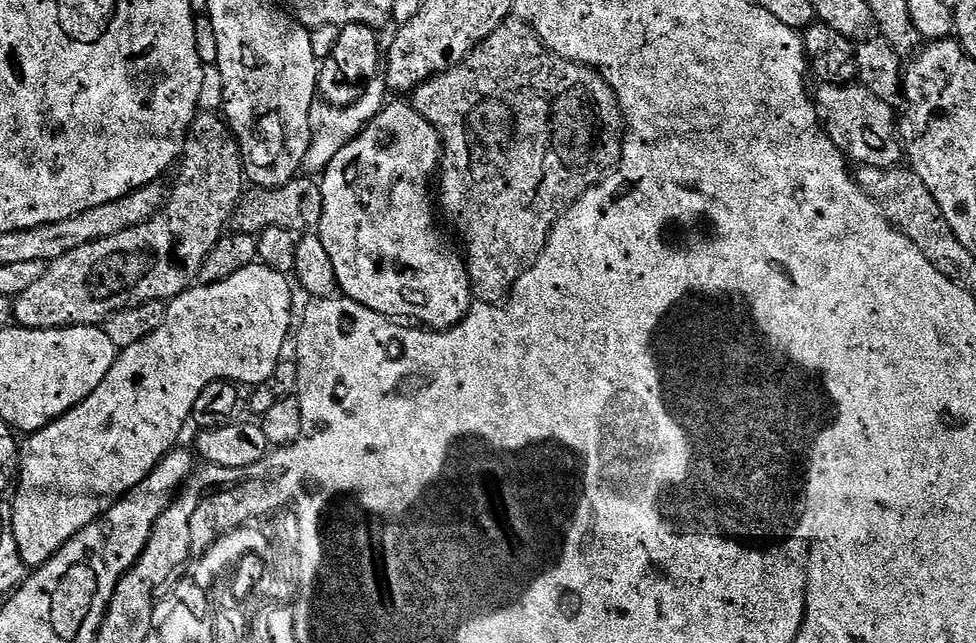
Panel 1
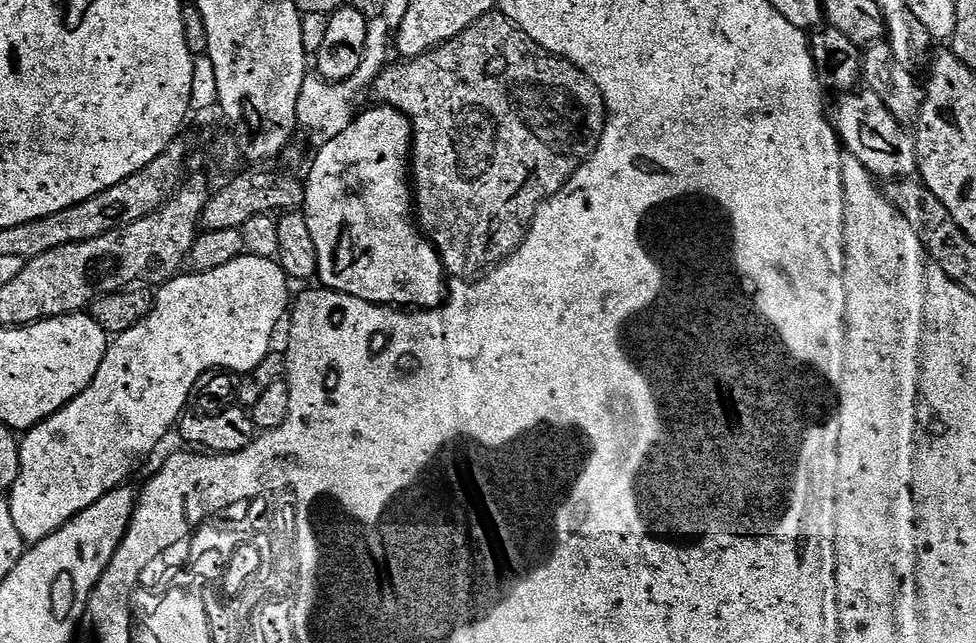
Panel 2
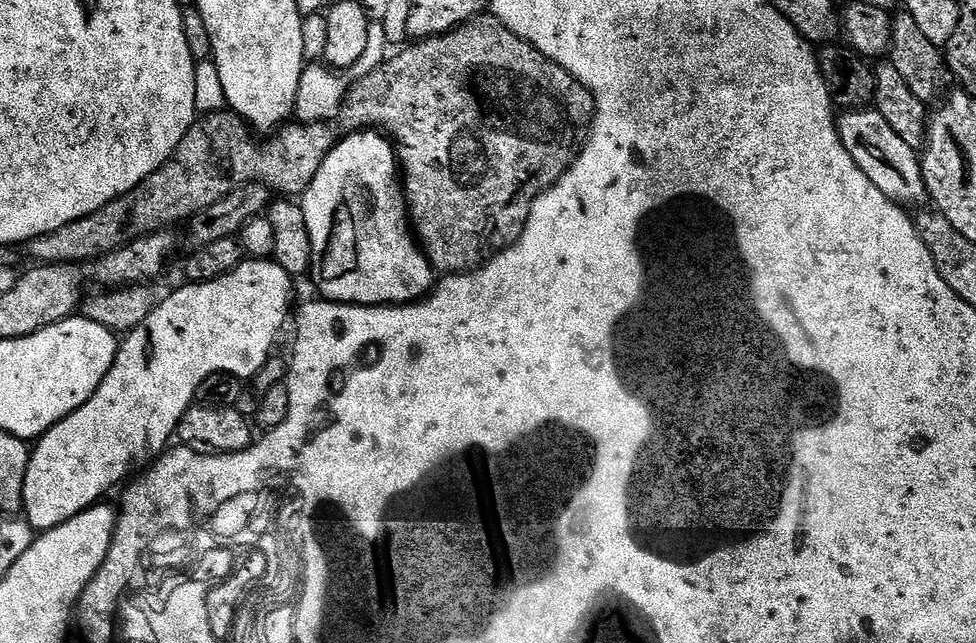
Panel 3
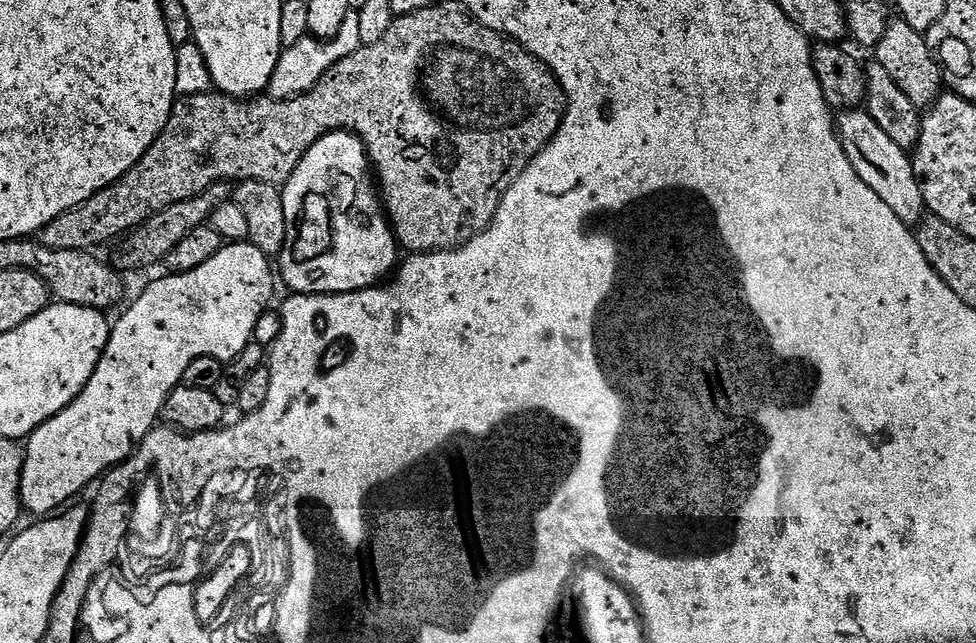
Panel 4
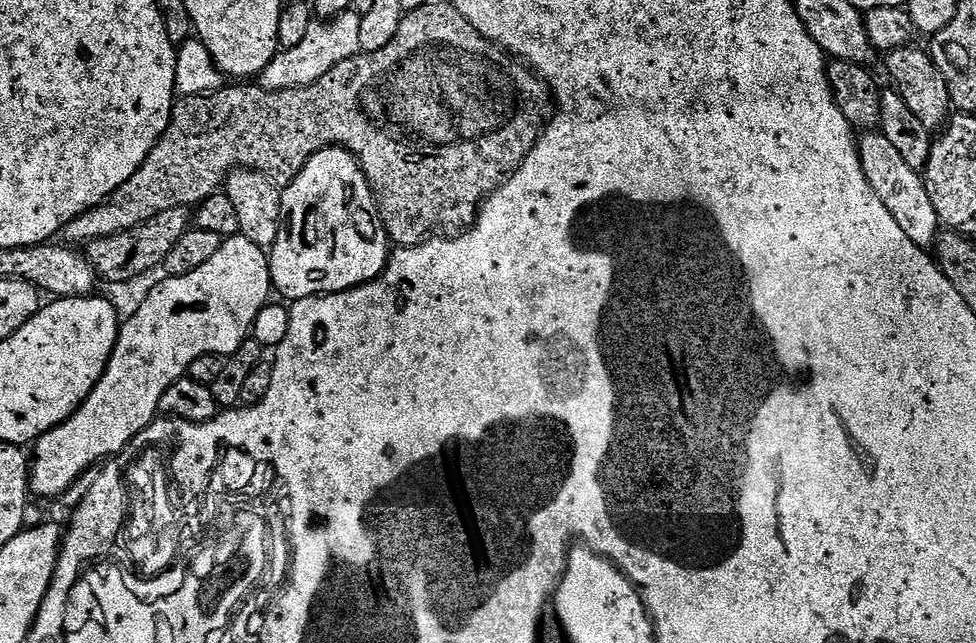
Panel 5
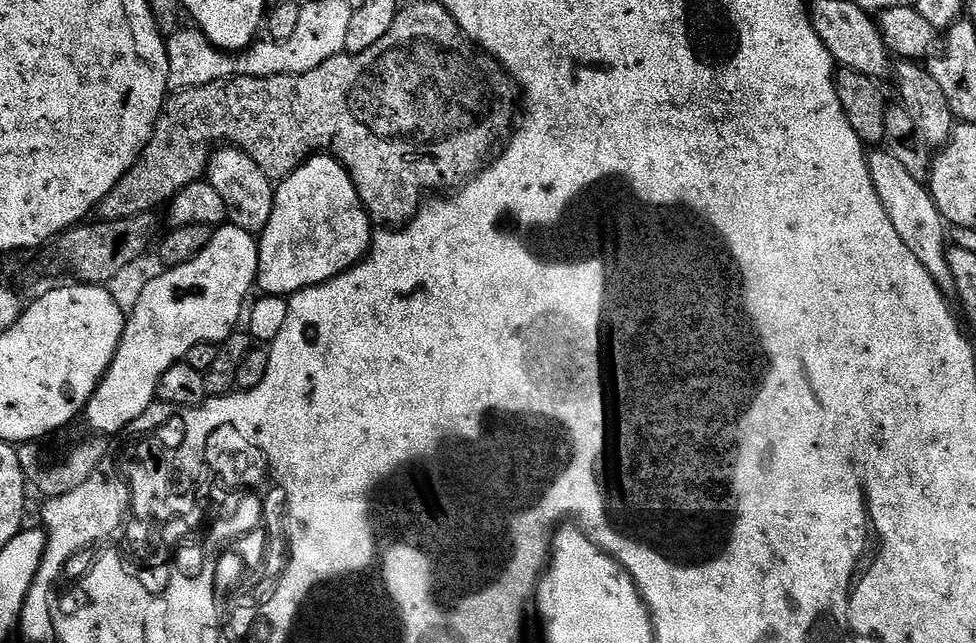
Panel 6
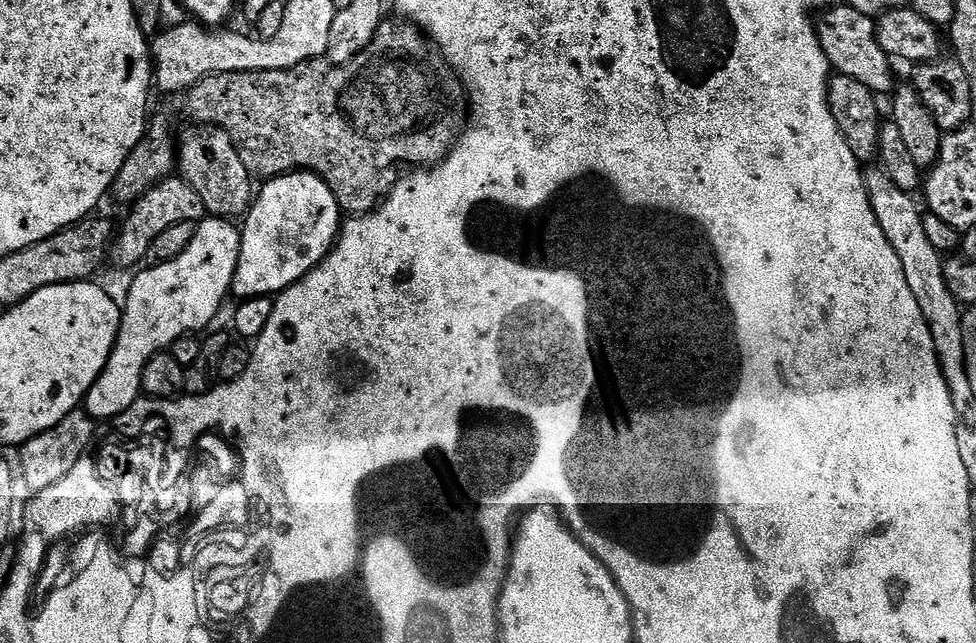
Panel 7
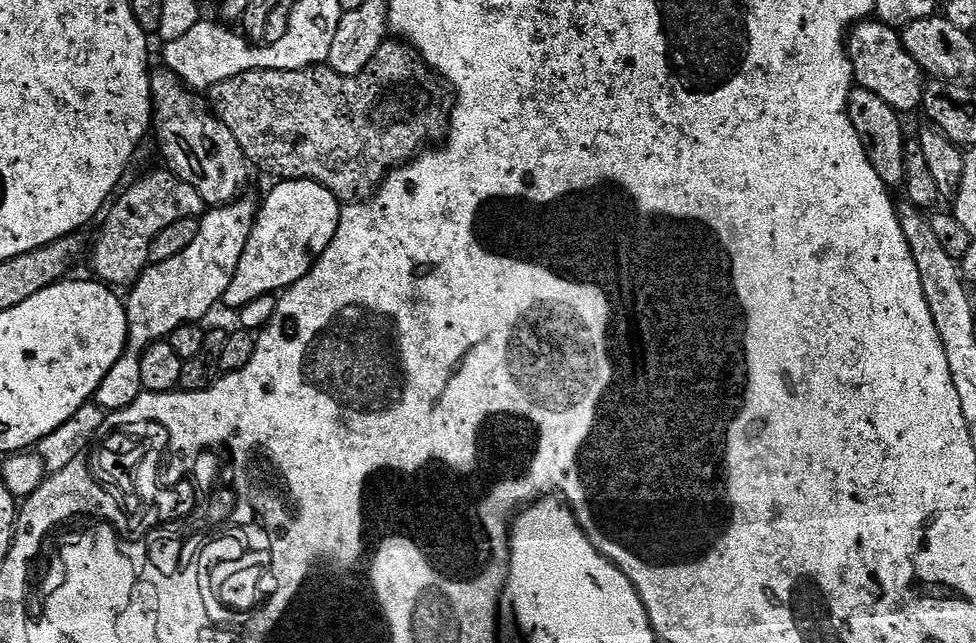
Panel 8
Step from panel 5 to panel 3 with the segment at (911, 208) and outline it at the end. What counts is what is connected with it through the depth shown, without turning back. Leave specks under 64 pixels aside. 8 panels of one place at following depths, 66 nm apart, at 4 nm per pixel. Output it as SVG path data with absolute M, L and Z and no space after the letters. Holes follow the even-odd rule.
M875 107L856 108L853 112L848 112L844 117L839 117L838 127L840 130L840 141L846 146L850 158L854 158L856 165L886 194L886 198L895 200L901 206L916 204L920 199L925 199L924 176L920 173L921 157L917 149L906 146L894 130L882 118L882 114L877 112Z

